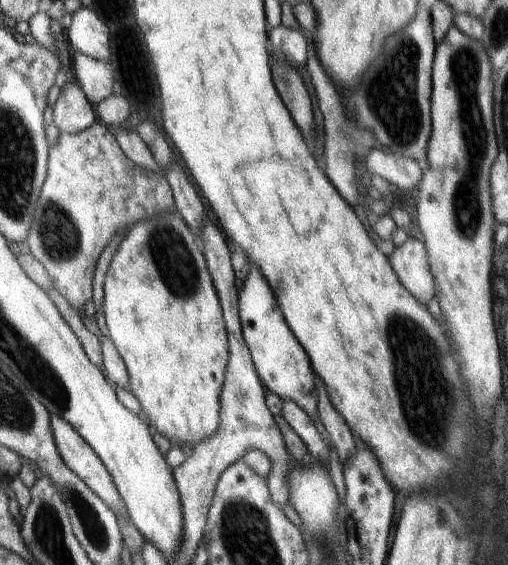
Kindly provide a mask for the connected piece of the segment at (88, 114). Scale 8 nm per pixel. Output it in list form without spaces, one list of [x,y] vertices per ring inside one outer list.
[[[72,76],[61,87],[53,111],[53,124],[62,133],[84,131],[98,121],[94,105],[88,101],[86,94]]]

